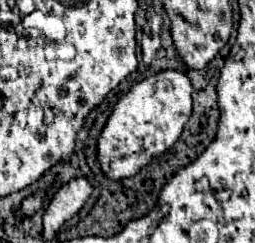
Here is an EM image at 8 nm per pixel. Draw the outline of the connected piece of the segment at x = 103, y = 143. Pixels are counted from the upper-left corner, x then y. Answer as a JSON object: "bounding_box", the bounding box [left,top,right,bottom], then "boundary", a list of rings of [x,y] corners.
{"bounding_box":[98,71,192,179],"boundary":[[[160,71],[136,83],[114,107],[98,139],[98,161],[110,179],[132,177],[152,157],[162,155],[180,139],[192,113],[192,81],[182,71]]]}

